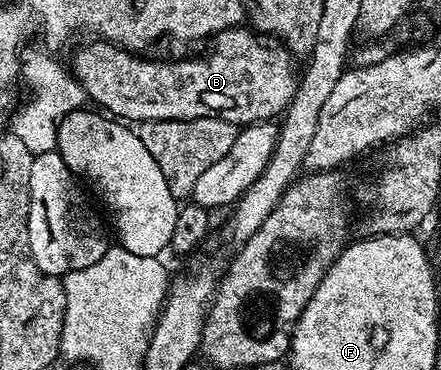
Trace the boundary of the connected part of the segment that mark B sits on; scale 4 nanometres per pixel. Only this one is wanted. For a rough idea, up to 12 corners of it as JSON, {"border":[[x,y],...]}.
{"border":[[248,27],[189,61],[92,39],[71,72],[128,123],[279,118],[297,62]]}

